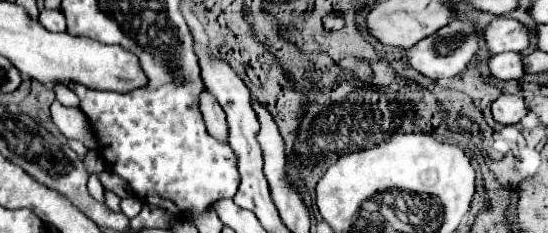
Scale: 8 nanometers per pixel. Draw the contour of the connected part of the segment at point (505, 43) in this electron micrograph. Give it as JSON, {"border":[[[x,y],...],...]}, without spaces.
{"border":[[[493,18],[483,30],[483,42],[491,56],[501,52],[521,52],[531,44],[529,30],[509,18]]]}

